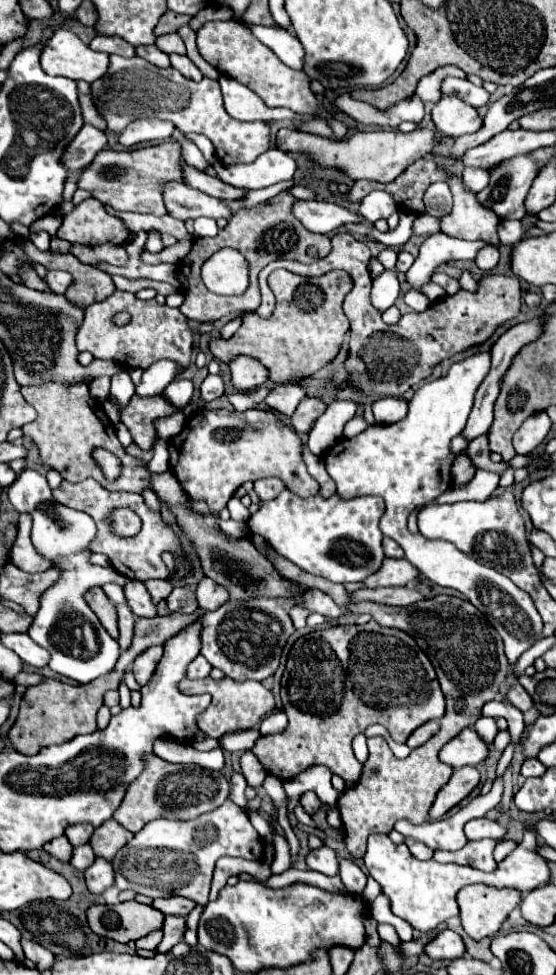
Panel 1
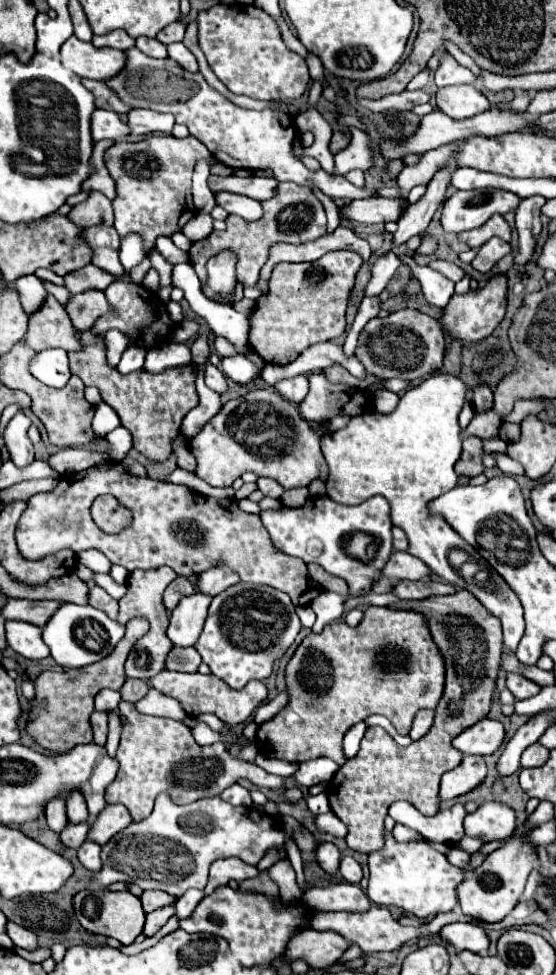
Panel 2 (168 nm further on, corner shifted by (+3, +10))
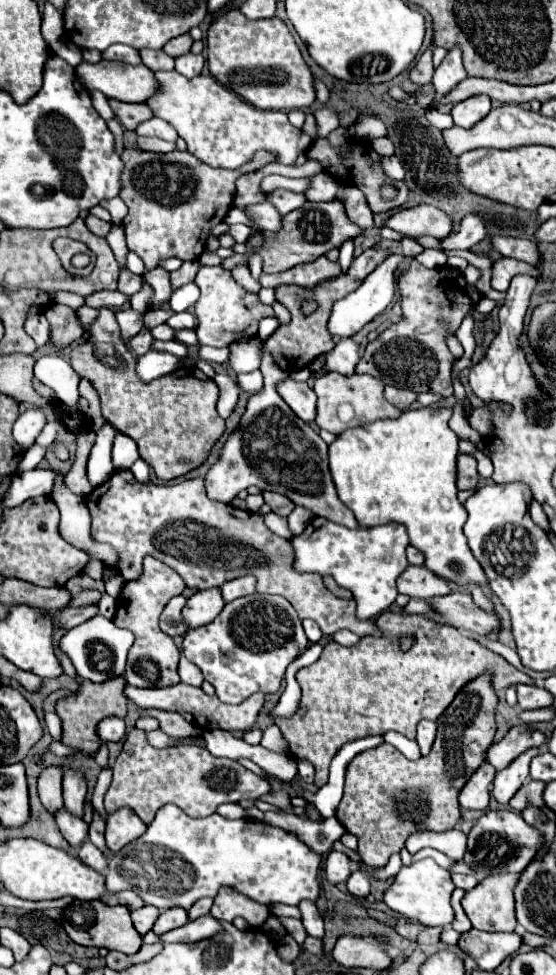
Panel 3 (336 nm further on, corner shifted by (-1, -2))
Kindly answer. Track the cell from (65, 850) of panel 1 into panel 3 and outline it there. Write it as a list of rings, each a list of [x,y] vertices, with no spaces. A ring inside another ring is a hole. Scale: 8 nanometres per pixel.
[[[45,768],[39,776],[39,798],[49,814],[55,816],[55,810],[63,808],[63,792],[61,792],[61,770],[59,768]]]

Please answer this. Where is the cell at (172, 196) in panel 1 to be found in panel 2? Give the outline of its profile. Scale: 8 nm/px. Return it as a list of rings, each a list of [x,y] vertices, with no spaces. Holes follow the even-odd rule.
[[[217,192],[215,200],[229,214],[237,214],[247,220],[259,220],[263,216],[263,208],[261,208],[259,200],[253,200],[253,198],[241,196],[241,194],[231,194],[231,192]]]

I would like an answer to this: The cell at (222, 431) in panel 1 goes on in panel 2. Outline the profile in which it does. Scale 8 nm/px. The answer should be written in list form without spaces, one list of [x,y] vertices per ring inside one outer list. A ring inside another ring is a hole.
[[[255,388],[249,390],[245,396],[237,400],[229,400],[205,428],[189,442],[189,450],[197,458],[197,476],[205,480],[209,486],[227,488],[231,486],[241,474],[253,472],[257,476],[267,476],[277,480],[283,488],[301,488],[309,486],[313,480],[321,478],[327,480],[327,462],[319,448],[321,436],[309,422],[299,414],[297,404],[285,400],[275,390]]]

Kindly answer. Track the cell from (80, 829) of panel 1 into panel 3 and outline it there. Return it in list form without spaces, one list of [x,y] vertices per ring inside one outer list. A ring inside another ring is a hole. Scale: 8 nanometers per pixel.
[[[67,770],[63,774],[63,798],[65,798],[65,808],[71,810],[77,818],[83,818],[85,810],[85,794],[87,794],[87,784],[81,772]]]

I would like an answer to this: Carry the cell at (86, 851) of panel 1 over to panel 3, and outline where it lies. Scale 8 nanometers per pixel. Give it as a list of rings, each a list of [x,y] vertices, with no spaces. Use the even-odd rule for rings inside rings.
[[[63,808],[63,810],[59,810],[59,812],[55,814],[55,820],[57,820],[57,826],[59,826],[63,838],[65,838],[71,846],[81,846],[81,844],[87,840],[89,824],[83,822],[81,818],[71,816],[71,814]]]

